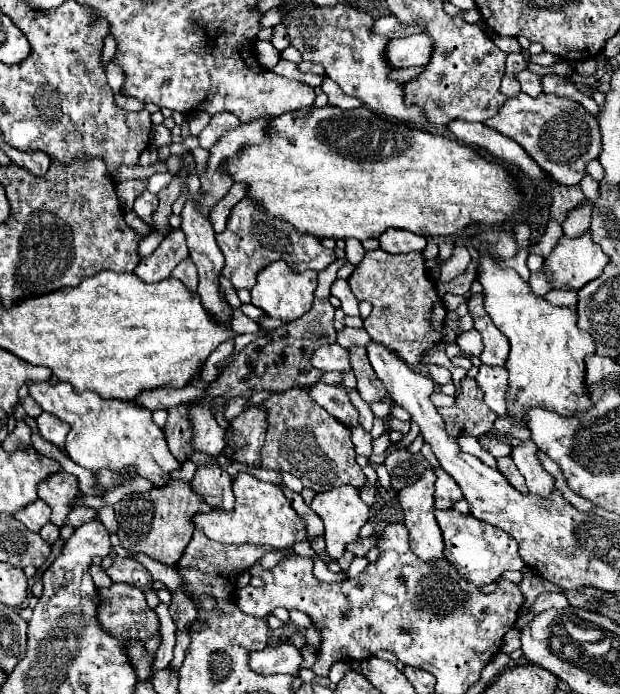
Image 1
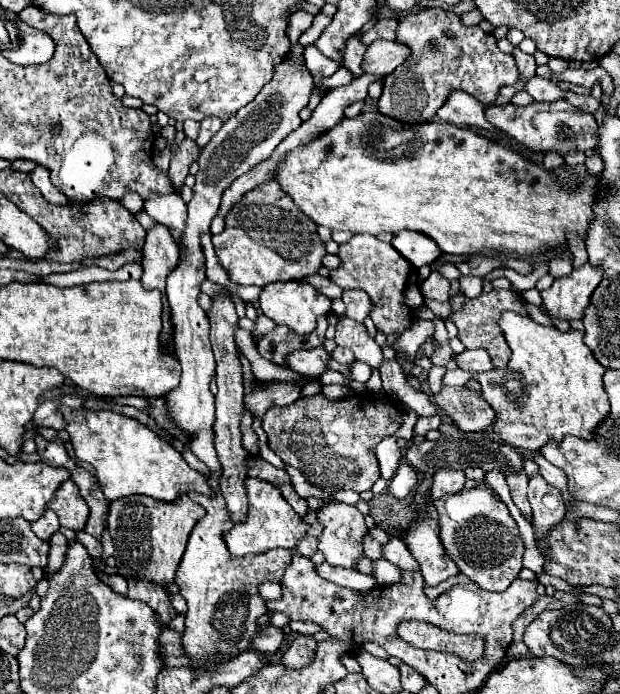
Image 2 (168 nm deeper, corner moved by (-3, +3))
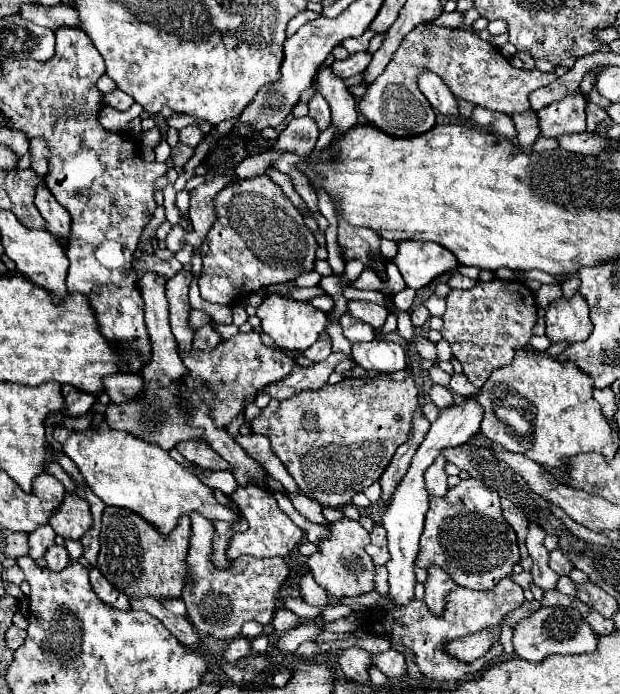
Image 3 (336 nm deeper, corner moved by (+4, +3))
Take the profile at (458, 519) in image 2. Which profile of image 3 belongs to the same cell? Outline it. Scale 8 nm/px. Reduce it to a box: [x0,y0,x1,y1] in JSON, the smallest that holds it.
[415,479,519,589]

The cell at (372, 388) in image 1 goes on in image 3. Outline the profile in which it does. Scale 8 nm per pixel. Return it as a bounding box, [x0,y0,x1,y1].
[339,313,375,343]

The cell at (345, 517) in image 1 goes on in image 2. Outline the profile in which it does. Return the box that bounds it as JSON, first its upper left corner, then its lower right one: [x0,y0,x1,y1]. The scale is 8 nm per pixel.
[318,501,368,567]

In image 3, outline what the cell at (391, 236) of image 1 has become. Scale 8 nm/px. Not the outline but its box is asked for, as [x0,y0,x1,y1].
[395,243,459,289]

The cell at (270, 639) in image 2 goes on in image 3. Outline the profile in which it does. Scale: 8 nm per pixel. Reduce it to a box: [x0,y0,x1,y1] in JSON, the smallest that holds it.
[221,637,249,663]

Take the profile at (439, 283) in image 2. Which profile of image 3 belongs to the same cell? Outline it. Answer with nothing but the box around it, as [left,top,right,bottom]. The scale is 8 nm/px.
[411,305,429,327]

